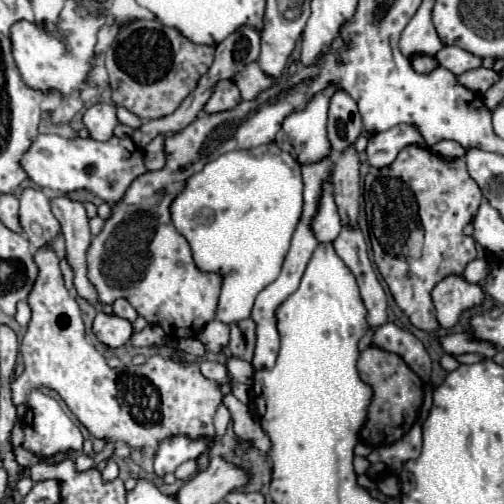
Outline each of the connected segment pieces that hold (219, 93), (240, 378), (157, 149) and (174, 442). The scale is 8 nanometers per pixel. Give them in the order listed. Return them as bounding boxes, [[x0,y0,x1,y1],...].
[[202,79,242,115],[228,357,254,385],[143,135,166,171],[154,435,210,477]]

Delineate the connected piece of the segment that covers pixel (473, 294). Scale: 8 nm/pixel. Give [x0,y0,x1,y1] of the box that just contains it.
[432,275,484,329]

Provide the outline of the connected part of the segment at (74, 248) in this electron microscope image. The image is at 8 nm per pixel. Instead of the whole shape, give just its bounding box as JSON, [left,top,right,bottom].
[50,195,113,313]

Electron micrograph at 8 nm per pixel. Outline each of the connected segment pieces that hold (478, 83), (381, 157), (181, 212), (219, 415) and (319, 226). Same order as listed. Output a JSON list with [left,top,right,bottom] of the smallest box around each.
[[458,69,498,93],[366,123,428,169],[170,143,302,323],[212,405,230,443],[314,183,342,243]]

